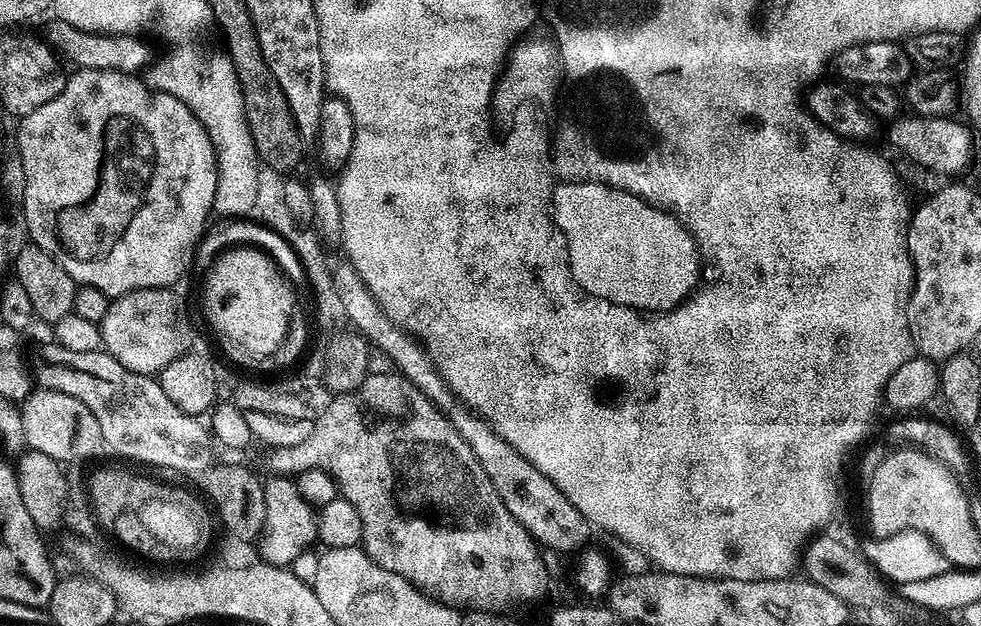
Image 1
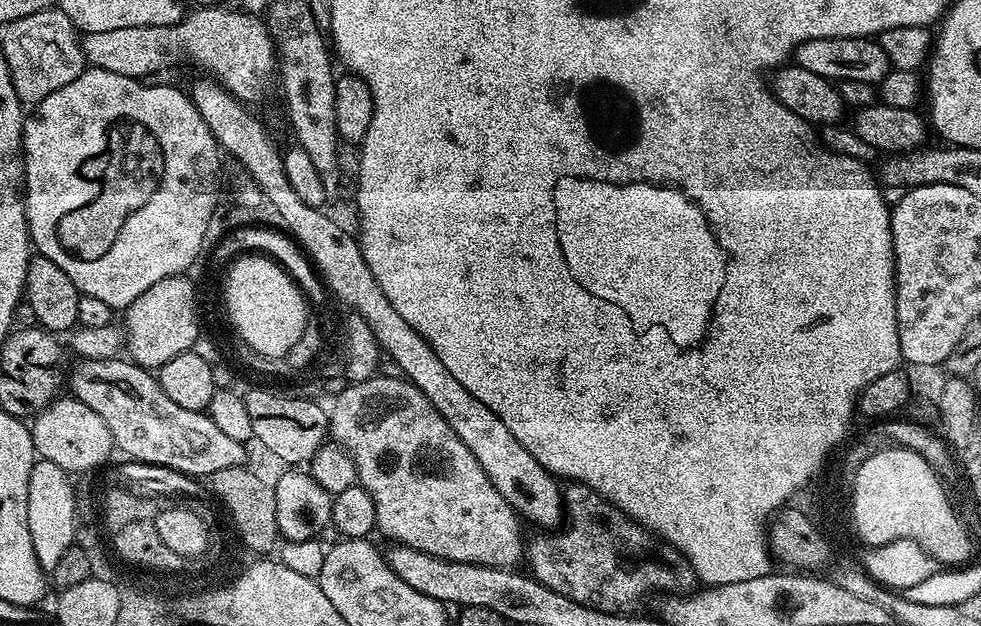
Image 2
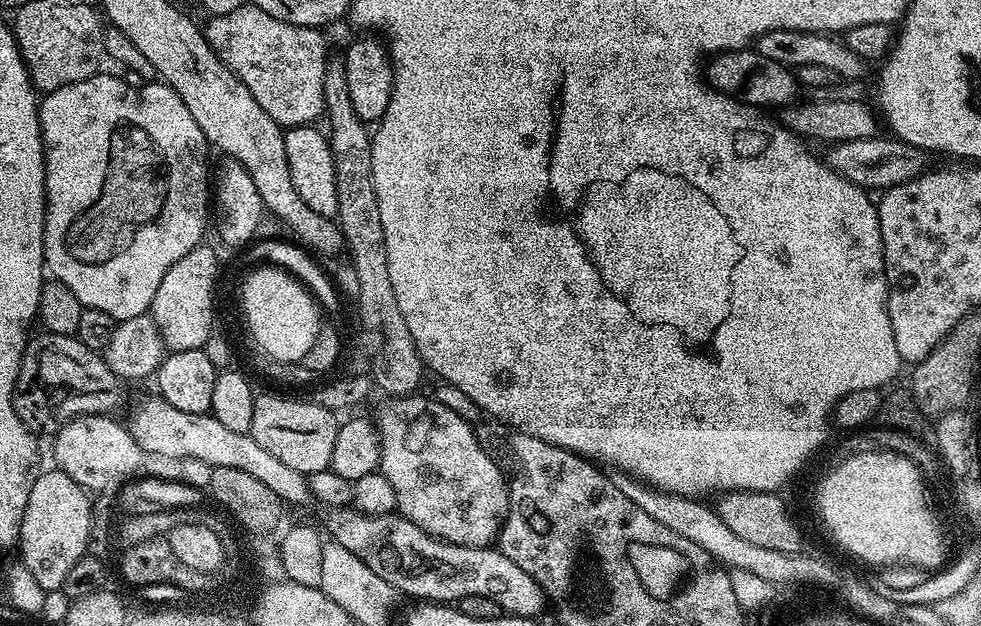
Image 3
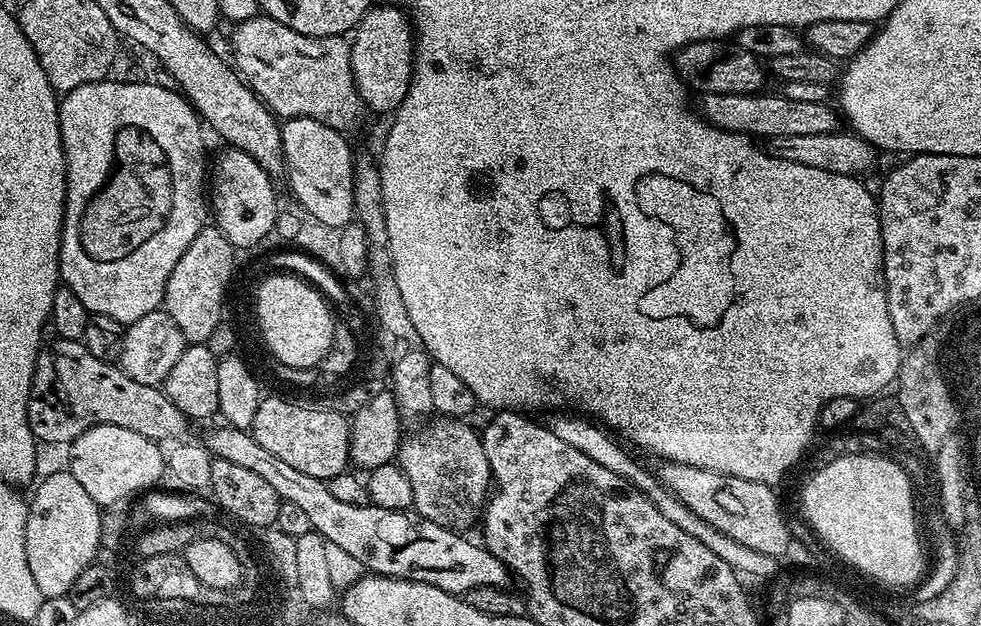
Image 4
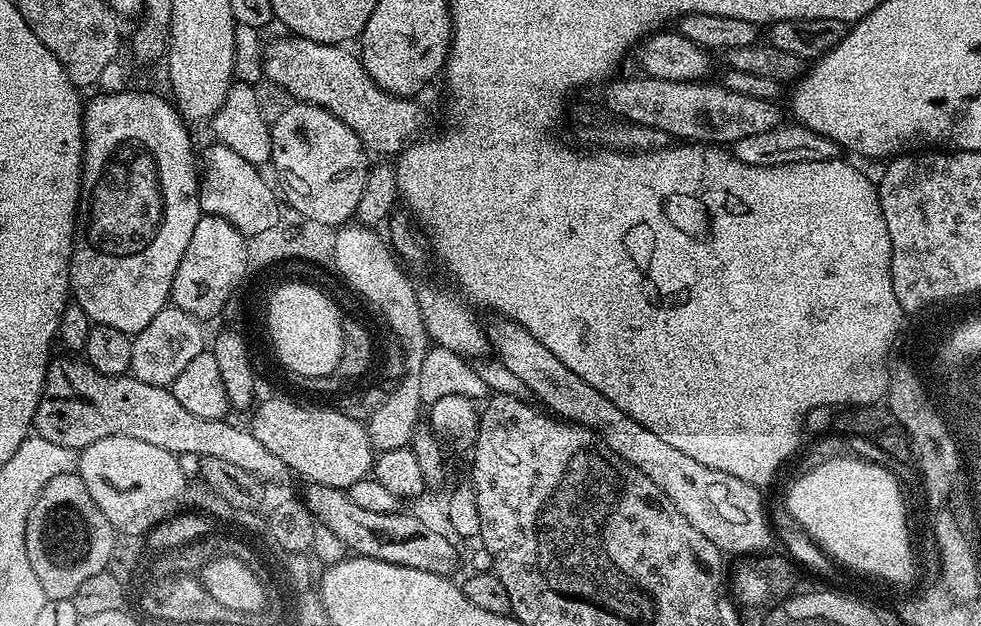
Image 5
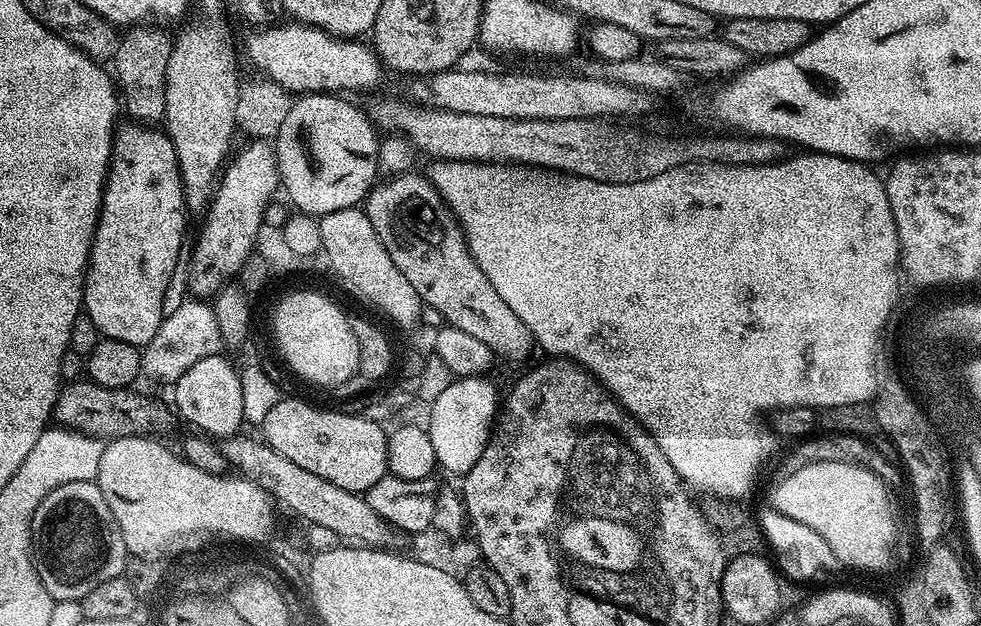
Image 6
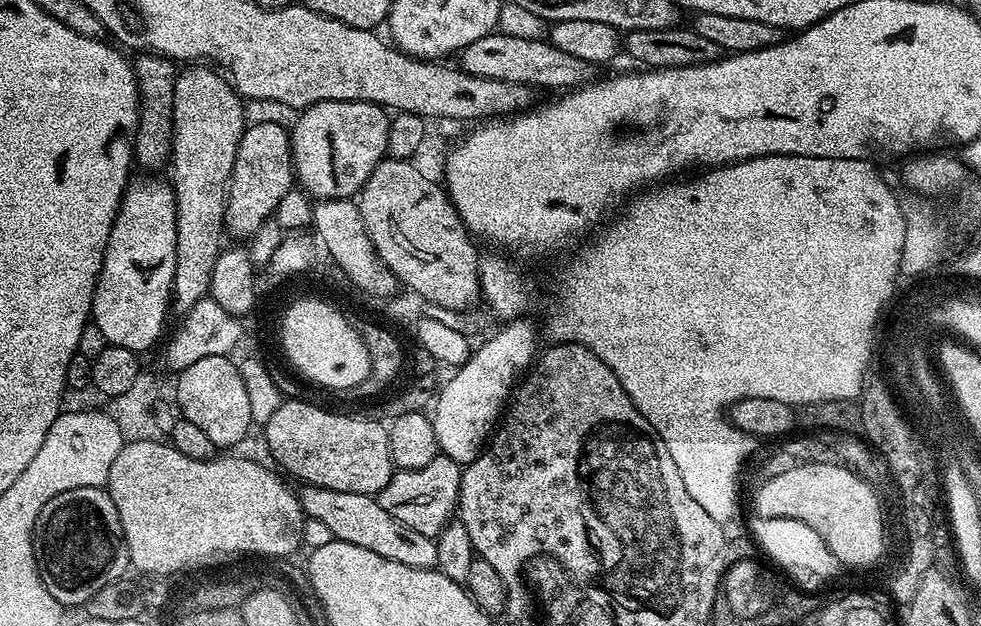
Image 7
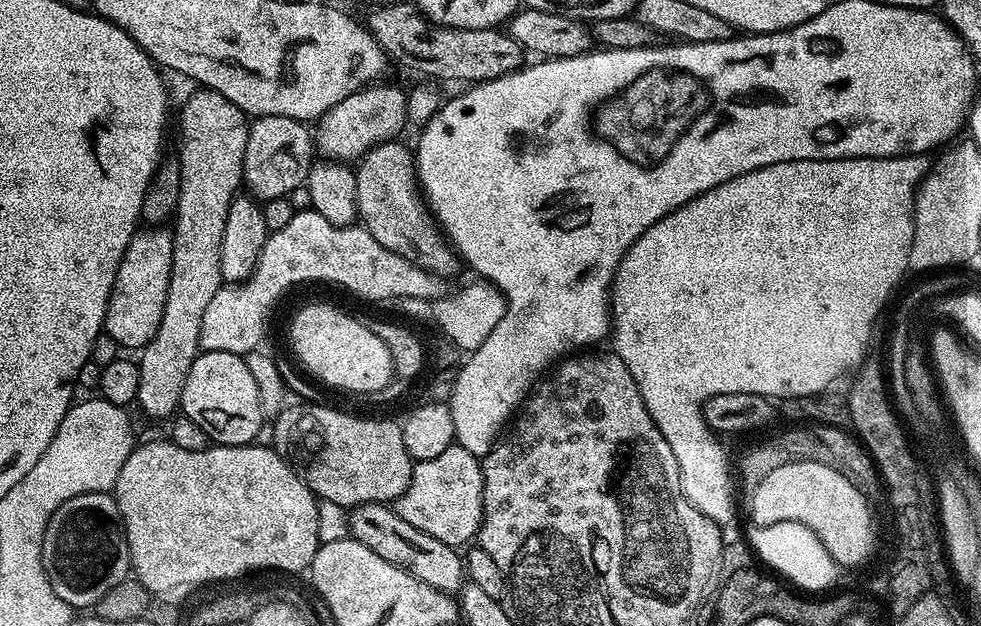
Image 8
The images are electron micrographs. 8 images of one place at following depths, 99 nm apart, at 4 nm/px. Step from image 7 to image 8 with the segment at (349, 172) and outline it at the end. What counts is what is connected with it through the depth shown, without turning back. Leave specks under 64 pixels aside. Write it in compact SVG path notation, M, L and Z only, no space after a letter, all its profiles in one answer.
M384 82L377 83L357 90L338 106L325 112L318 121L315 129L314 140L325 157L341 162L356 162L375 144L381 144L387 140L397 139L404 126L409 123L407 116L408 93L404 88L387 88Z

